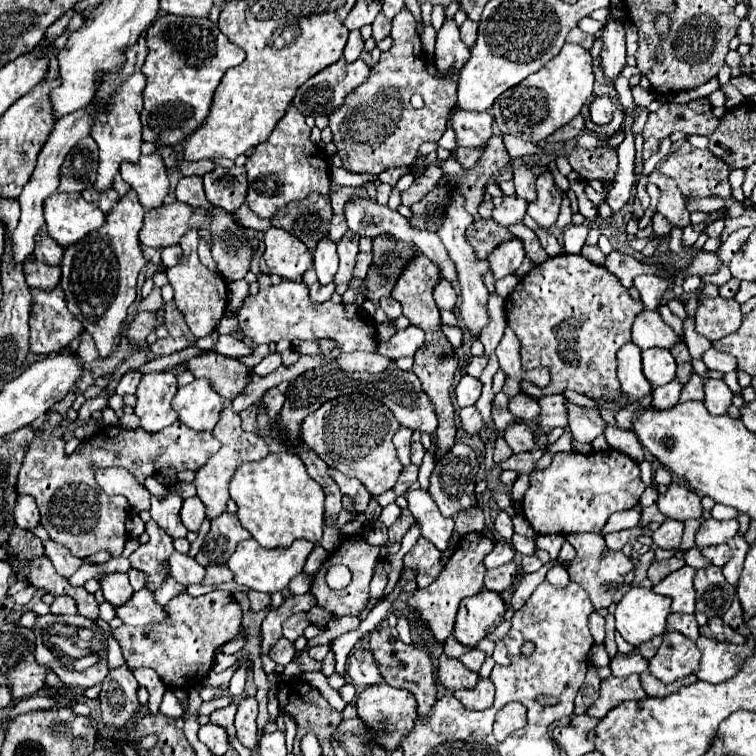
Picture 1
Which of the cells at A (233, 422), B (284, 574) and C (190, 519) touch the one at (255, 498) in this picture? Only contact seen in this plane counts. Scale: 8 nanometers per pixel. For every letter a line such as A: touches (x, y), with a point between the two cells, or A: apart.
A: touches (239, 467)
B: touches (281, 546)
C: apart

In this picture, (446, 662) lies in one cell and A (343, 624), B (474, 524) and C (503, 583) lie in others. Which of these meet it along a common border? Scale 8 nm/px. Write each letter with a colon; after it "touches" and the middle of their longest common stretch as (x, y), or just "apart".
A: apart
B: apart
C: apart

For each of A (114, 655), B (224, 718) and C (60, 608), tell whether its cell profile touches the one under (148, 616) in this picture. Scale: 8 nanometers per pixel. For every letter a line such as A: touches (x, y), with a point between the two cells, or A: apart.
A: apart
B: apart
C: apart

